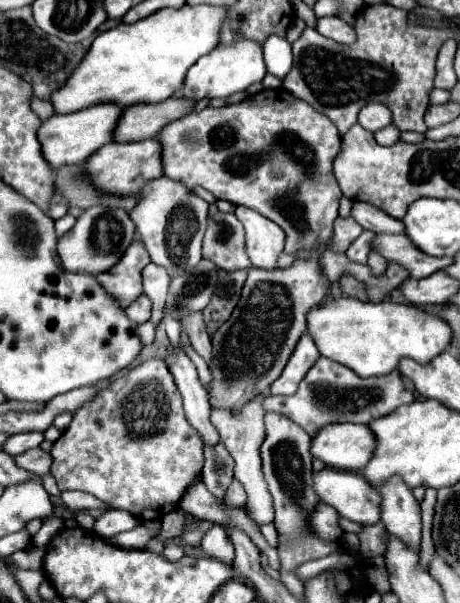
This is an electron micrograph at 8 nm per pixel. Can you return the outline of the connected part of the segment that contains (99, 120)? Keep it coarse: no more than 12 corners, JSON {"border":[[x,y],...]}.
{"border":[[118,104],[54,114],[38,130],[54,170],[114,142]]}

